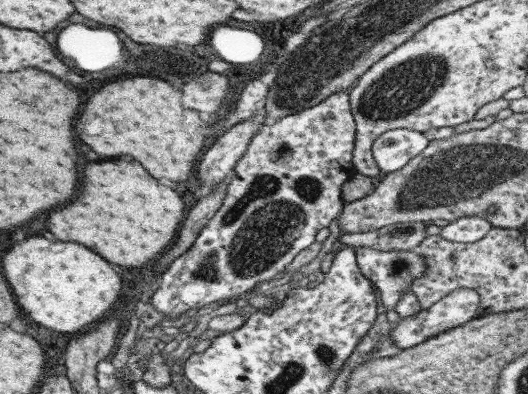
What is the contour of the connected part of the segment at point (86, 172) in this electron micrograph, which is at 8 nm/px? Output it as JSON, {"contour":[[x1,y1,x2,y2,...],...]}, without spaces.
{"contour":[[115,157,83,165,77,197,53,209,47,225,57,239,81,243,111,264,142,268,171,245,185,221,183,215,185,203,173,189,155,181,133,157]]}

